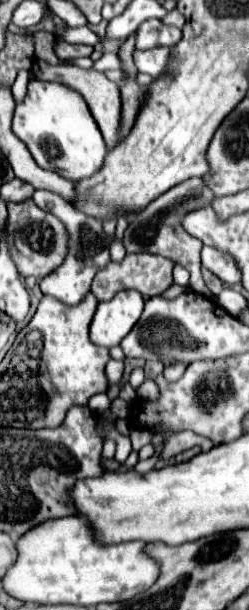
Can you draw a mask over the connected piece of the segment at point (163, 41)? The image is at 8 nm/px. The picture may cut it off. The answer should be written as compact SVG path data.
M161 20L143 22L135 34L137 34L137 50L175 46L181 40L181 30L175 26L165 26Z

